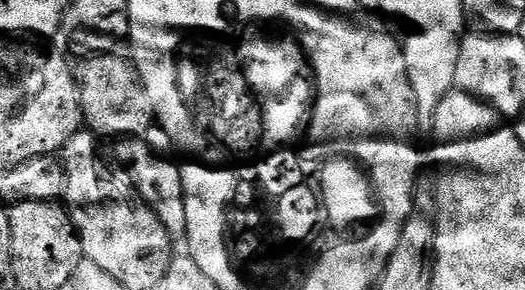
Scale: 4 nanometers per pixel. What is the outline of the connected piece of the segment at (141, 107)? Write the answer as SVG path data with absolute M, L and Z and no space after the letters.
M96 53L78 67L80 104L84 122L97 136L142 137L154 126L156 114L150 105L150 93L146 93L140 72L131 58L123 59L117 53Z

